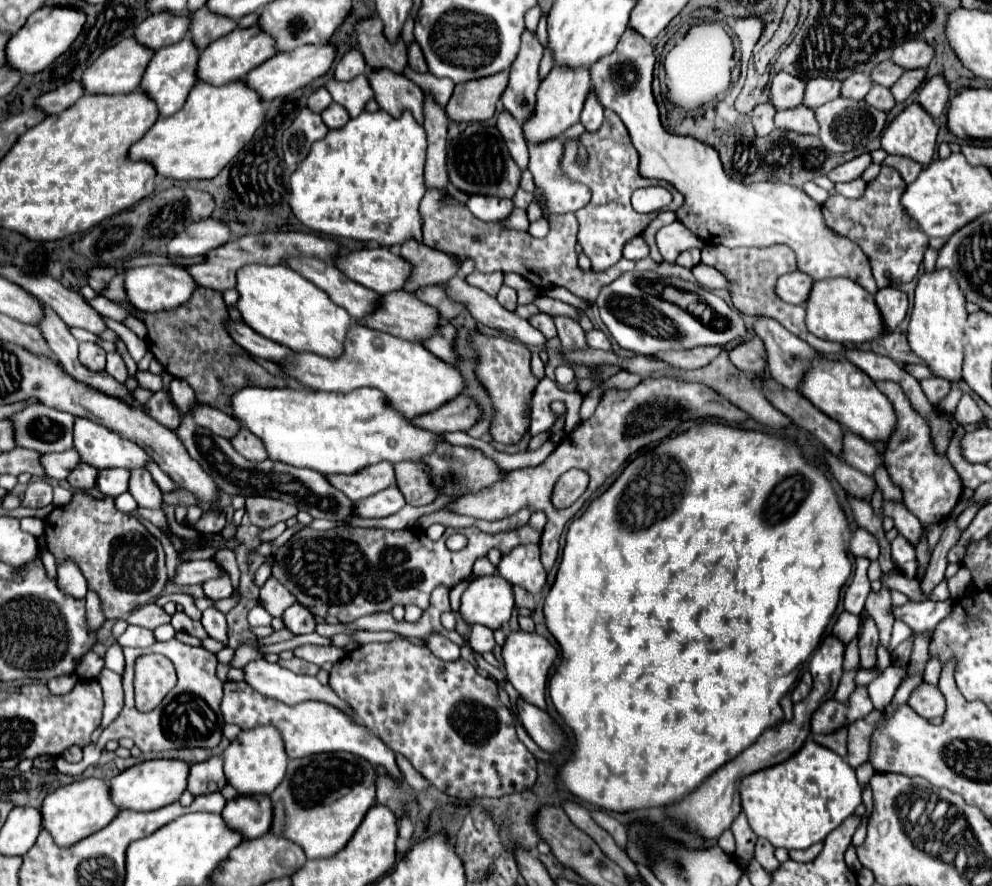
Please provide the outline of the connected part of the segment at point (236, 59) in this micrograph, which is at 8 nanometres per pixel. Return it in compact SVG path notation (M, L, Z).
M248 27L248 29L234 29L234 33L228 33L226 37L214 41L210 47L206 47L200 53L200 61L198 61L198 79L212 83L212 85L222 85L222 83L230 83L230 81L238 81L244 79L254 67L258 67L260 63L264 63L266 59L274 57L278 53L276 49L276 41L274 37L270 37L270 33L262 33L262 29L258 27Z

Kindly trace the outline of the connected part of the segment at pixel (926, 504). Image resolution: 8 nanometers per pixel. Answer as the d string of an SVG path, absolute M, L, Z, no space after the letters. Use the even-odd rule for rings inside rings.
M876 381L876 387L888 397L888 401L894 407L894 415L896 415L894 433L892 433L892 437L888 441L888 447L886 447L886 453L884 453L884 467L890 475L890 481L900 487L902 503L922 523L922 537L920 537L920 543L916 545L916 559L918 559L916 579L922 579L924 573L926 573L928 561L930 561L930 547L928 547L928 541L926 541L926 527L948 519L948 515L952 513L952 509L960 501L962 481L960 481L958 473L954 471L954 467L950 465L950 461L946 459L946 455L936 455L934 453L934 445L930 441L930 427L928 427L926 419L920 417L912 409L912 405L906 399L902 387L894 381Z

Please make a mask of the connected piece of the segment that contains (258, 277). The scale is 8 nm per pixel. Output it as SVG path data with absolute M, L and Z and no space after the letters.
M244 265L236 273L236 291L240 295L236 307L242 321L256 333L295 352L308 351L332 359L342 355L346 329L352 325L350 315L296 271L290 271L286 265Z

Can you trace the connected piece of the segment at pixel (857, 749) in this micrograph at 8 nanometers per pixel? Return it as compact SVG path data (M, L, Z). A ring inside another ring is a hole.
M872 711L866 719L848 727L848 763L858 769L868 761L868 737L880 717L880 711Z

